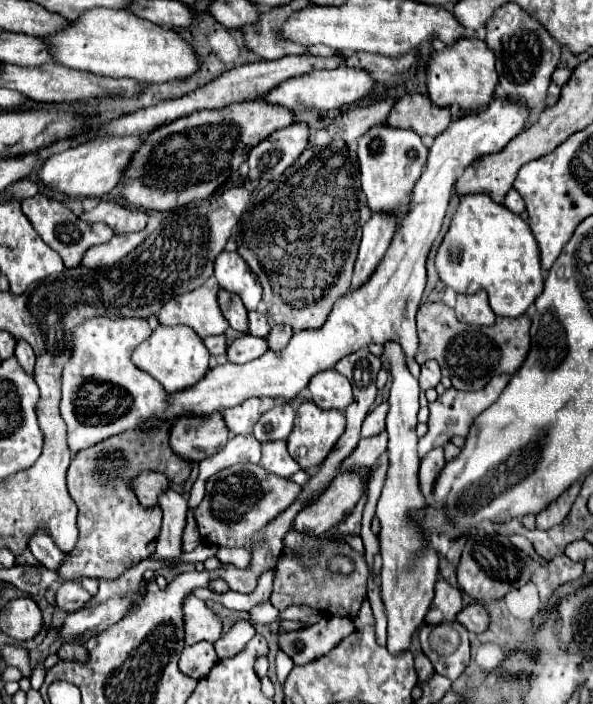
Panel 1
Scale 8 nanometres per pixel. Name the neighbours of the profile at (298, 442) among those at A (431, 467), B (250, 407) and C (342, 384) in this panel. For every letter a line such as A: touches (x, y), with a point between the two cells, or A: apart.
A: apart
B: apart
C: touches (325, 409)

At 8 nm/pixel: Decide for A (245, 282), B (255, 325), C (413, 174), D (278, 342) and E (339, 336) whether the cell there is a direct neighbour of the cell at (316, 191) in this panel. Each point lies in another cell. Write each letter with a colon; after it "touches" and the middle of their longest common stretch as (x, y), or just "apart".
A: touches (252, 272)
B: touches (268, 318)
C: touches (360, 180)
D: touches (285, 323)
E: touches (326, 317)

